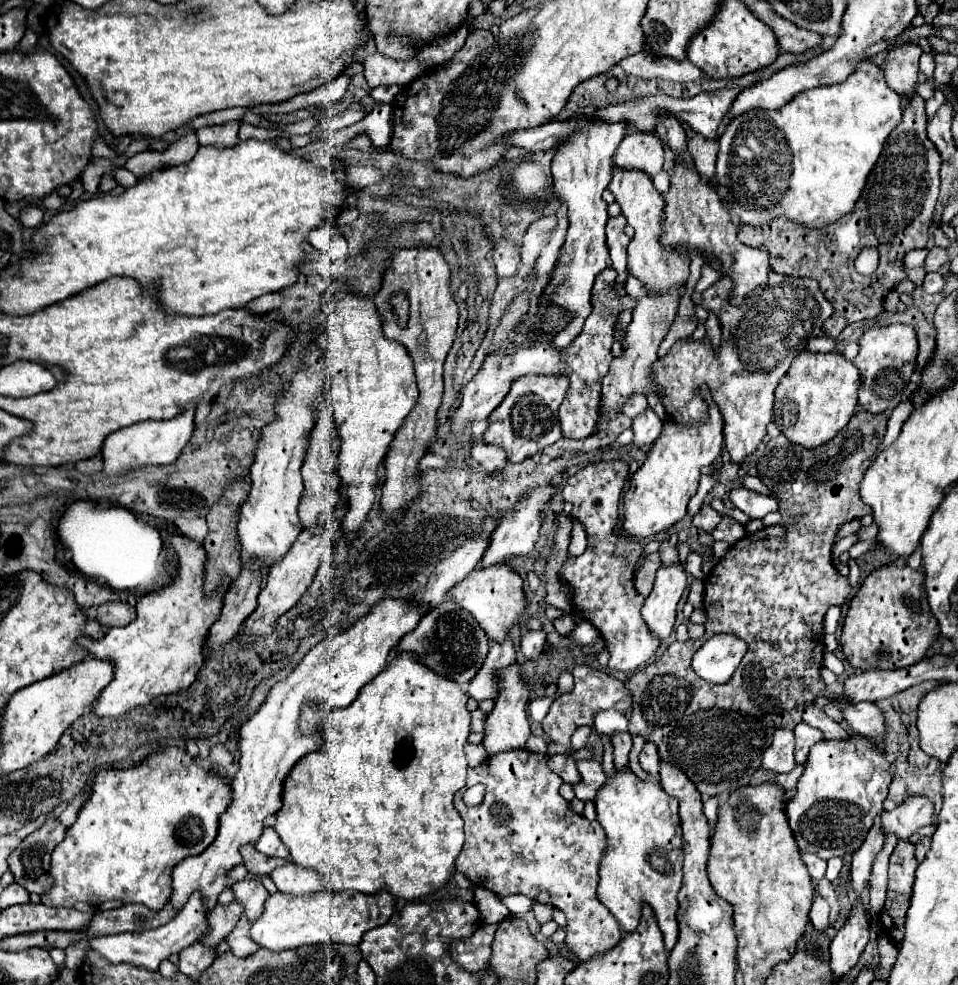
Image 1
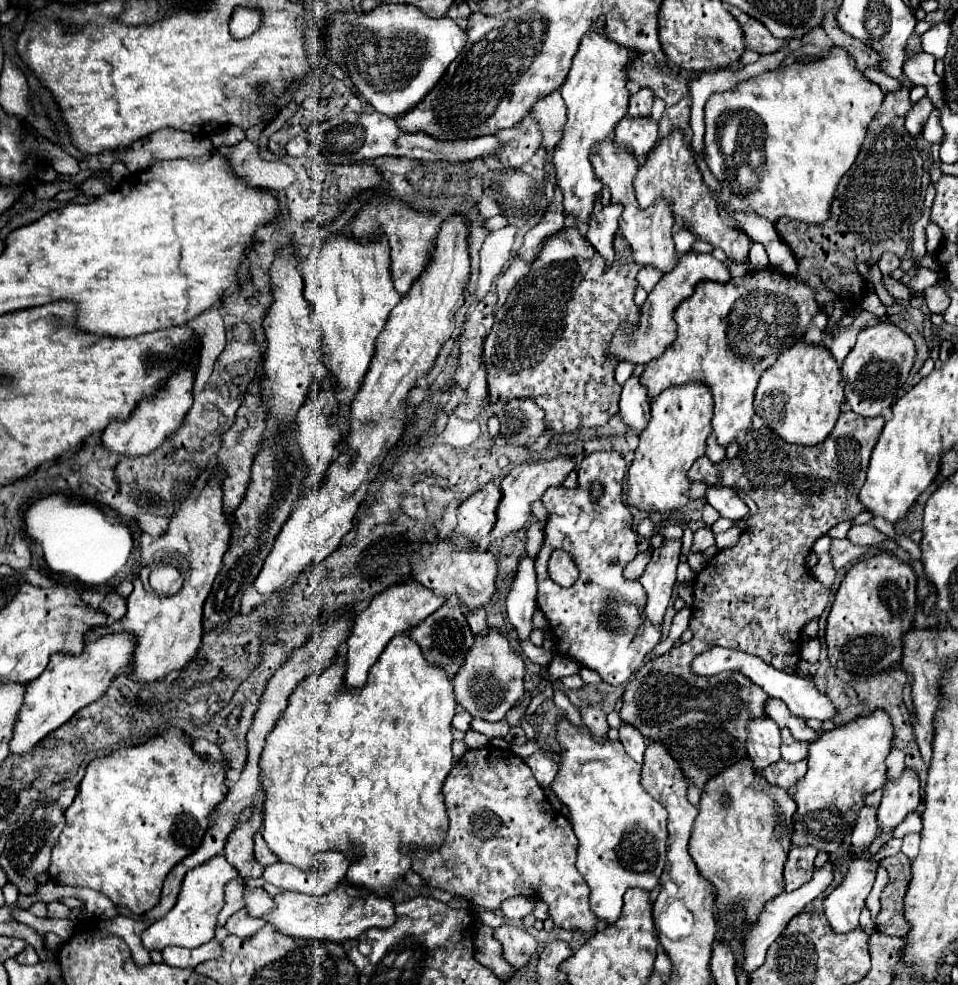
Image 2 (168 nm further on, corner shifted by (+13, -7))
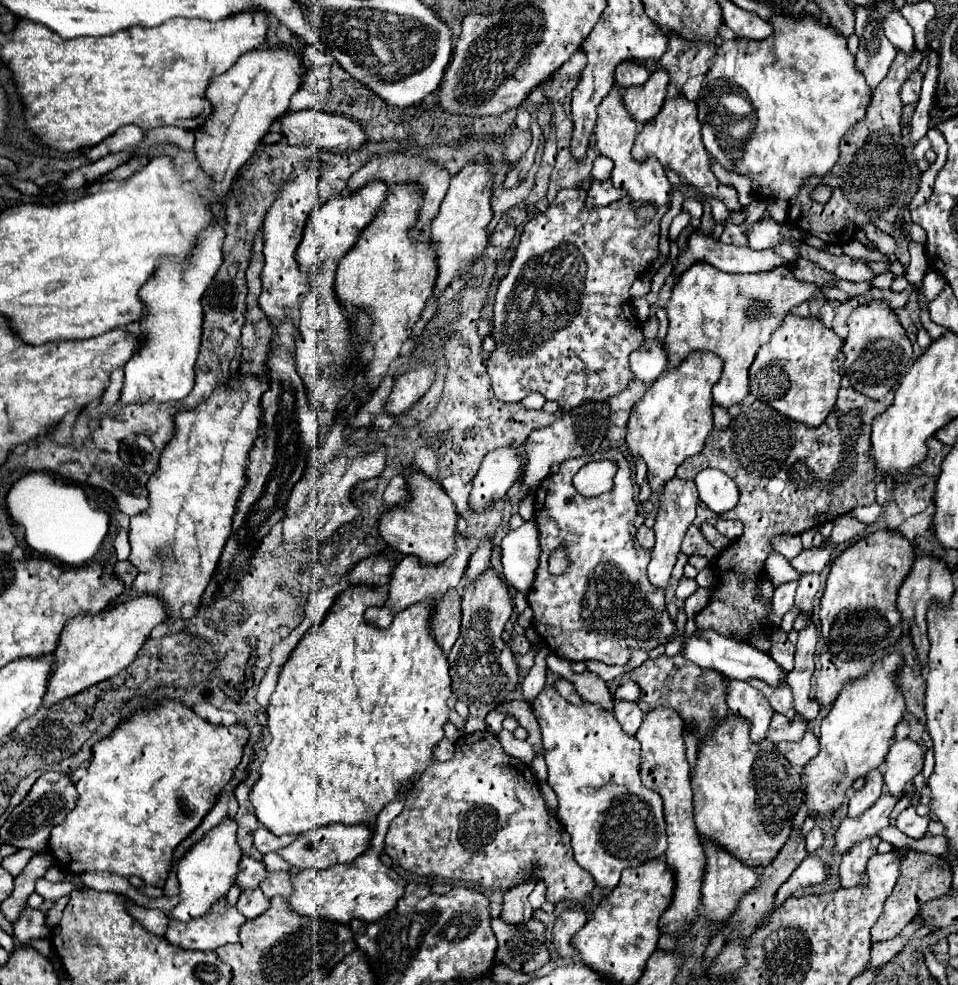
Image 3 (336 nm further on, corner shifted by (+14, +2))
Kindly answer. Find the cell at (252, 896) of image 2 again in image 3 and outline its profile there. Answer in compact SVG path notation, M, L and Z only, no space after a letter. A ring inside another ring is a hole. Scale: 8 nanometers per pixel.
M270 872L268 878L260 884L260 890L272 898L272 896L288 896L292 894L292 884L290 884L290 874L288 872Z

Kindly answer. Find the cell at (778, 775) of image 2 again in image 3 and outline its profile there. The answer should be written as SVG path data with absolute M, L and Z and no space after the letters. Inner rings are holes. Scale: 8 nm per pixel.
M806 730L800 742L780 742L778 750L792 762L794 766L804 766L818 754L818 738L812 730Z

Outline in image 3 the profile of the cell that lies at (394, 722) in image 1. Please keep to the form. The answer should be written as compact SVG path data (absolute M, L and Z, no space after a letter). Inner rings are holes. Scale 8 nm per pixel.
M352 584L330 606L330 612L312 626L304 638L298 642L298 646L292 650L292 658L288 658L286 666L282 668L278 676L276 690L270 696L270 704L266 708L268 712L268 730L270 730L270 744L266 746L266 756L260 766L260 780L254 784L250 792L250 800L254 806L256 818L272 830L276 836L282 834L304 834L312 828L318 828L322 824L376 824L378 812L392 802L404 788L406 780L418 780L420 774L432 764L432 748L444 738L444 722L448 720L448 696L450 696L450 666L446 660L446 654L436 644L432 630L430 630L430 616L432 616L432 602L420 602L416 606L408 606L408 610L402 610L394 616L392 624L388 628L372 626L364 620L364 612L368 606L384 606L388 600L388 592L384 588L366 586L366 584Z

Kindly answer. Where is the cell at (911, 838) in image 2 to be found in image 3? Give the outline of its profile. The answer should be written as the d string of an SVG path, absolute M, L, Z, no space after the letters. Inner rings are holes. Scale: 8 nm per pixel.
M908 806L906 810L902 810L898 814L896 828L900 832L904 832L906 836L910 836L910 838L922 838L926 834L926 830L928 830L928 822L930 822L928 816L922 818L922 816L916 814L916 808L914 806Z

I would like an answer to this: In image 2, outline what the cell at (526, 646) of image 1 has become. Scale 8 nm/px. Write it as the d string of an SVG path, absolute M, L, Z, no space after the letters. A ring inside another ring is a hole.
M523 557L515 581L509 587L509 595L507 595L507 617L519 635L517 643L529 641L529 635L533 631L531 617L537 609L535 595L537 595L537 585L535 585L533 559Z

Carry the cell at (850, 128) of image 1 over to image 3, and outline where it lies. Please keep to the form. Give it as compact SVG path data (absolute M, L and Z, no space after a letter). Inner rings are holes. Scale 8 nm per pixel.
M776 14L770 18L770 24L772 24L774 32L764 40L736 38L736 40L726 40L718 46L718 50L714 54L714 62L708 68L704 82L702 82L702 90L700 90L700 98L698 98L698 120L702 122L702 144L708 150L708 154L712 154L714 158L730 158L726 162L722 162L724 168L750 178L752 190L758 198L790 200L798 194L804 178L808 178L812 174L826 174L836 164L840 138L846 134L846 130L848 130L848 126L852 126L852 122L858 122L866 114L870 96L868 96L868 86L864 86L864 78L860 78L860 72L854 66L854 56L848 52L846 38L842 34L838 34L832 26L824 26L814 16L808 16L808 14L806 16L790 16L790 18L788 18L788 14Z

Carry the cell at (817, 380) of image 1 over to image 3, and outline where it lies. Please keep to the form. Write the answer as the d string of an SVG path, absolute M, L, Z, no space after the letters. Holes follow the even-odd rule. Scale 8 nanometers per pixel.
M788 314L772 334L770 342L760 346L756 360L750 366L750 392L754 392L758 400L766 402L768 406L774 406L774 410L778 410L780 414L796 422L804 422L806 426L820 426L826 420L828 412L832 412L832 406L838 396L840 378L842 378L840 362L838 362L840 348L842 348L842 340L834 334L832 328L824 326L822 320L814 316L800 318L800 316Z

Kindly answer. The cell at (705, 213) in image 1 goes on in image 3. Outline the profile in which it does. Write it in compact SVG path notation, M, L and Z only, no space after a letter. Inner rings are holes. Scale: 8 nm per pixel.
M678 94L674 98L668 98L662 106L662 110L648 122L648 124L640 124L638 126L638 134L634 140L634 148L632 148L632 156L636 160L644 160L646 156L654 154L664 166L670 166L674 172L680 174L682 182L696 186L698 190L716 190L716 194L708 192L710 196L716 196L722 202L730 202L728 210L736 212L740 210L740 202L738 202L738 194L732 186L726 186L722 182L718 182L718 178L712 174L710 168L710 156L706 152L706 148L702 146L702 138L700 138L700 122L698 122L698 110L696 110L696 102L688 100L684 94Z

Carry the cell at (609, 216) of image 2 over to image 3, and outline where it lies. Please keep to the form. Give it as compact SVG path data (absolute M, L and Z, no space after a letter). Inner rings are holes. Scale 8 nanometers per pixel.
M592 180L592 186L587 191L585 206L587 208L602 208L602 206L608 206L608 204L620 200L622 196L624 196L624 192L614 188L610 180L604 180L604 182Z

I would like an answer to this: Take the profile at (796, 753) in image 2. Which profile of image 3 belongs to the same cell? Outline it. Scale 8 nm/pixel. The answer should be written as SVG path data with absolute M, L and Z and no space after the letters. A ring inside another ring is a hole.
M774 714L772 716L772 724L768 726L768 738L774 742L774 744L778 744L778 742L784 742L784 740L788 740L788 742L798 742L802 736L804 736L804 732L806 732L806 726L808 726L808 722L800 716L800 714L796 714L792 720L788 720L788 718L784 718L782 714Z

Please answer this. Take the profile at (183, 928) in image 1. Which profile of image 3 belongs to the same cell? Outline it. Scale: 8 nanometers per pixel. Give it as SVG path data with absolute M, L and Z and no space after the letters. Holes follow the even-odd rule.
M228 816L218 826L208 830L208 834L204 834L194 846L190 846L190 850L178 860L176 872L180 880L180 902L172 910L172 916L176 920L188 922L192 918L206 914L212 902L220 900L236 880L236 874L240 872L238 870L240 856L242 850L236 842L236 822Z

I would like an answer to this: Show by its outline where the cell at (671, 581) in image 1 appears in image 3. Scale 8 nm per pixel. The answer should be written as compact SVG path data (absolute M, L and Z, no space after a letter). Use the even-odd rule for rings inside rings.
M672 478L664 484L664 490L660 494L660 506L658 506L658 514L656 514L656 522L654 522L654 532L656 532L656 544L652 548L652 560L648 564L648 578L654 586L658 588L666 588L668 586L668 578L672 574L672 568L676 564L676 556L680 554L680 544L682 538L688 530L688 526L692 524L694 516L696 516L696 506L698 506L700 498L698 498L698 490L696 484L690 480L680 480L680 478Z

